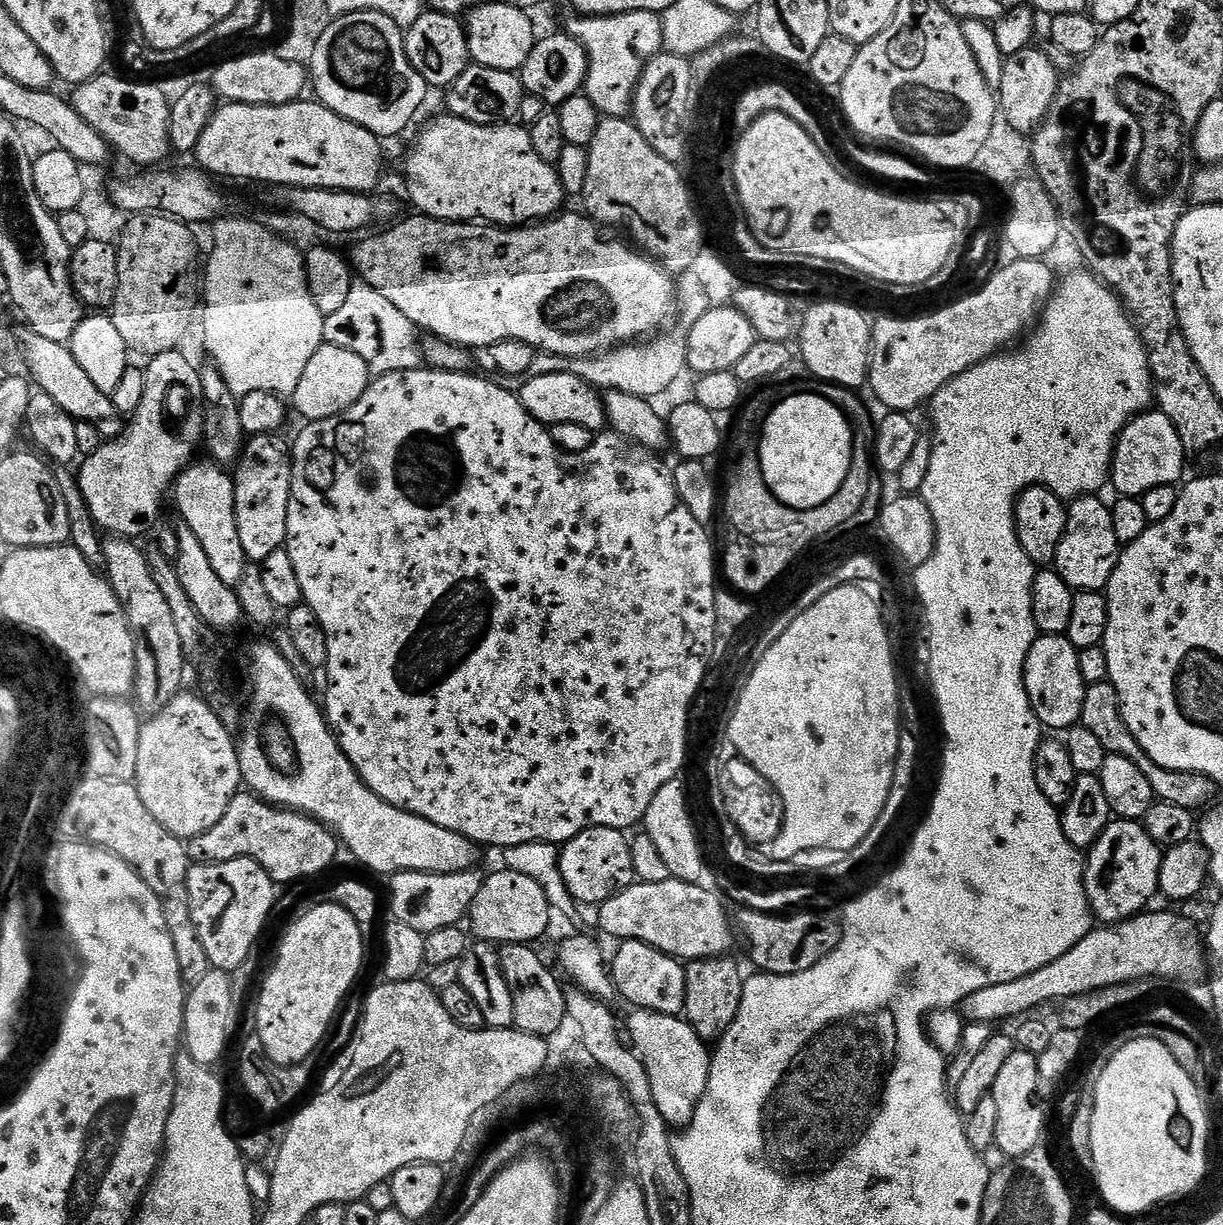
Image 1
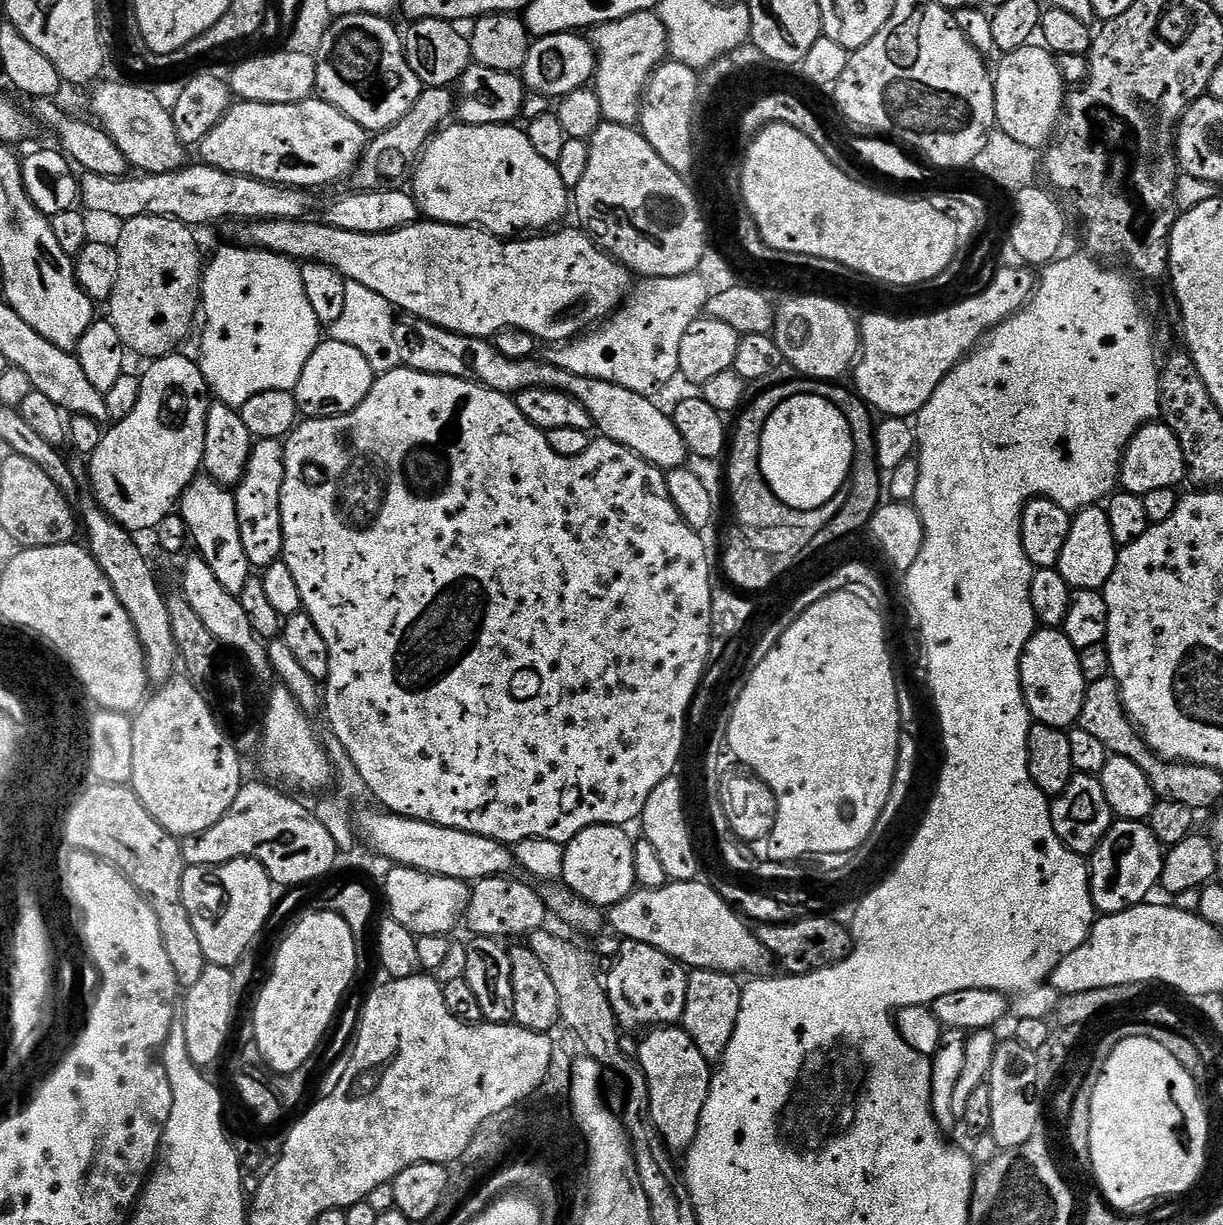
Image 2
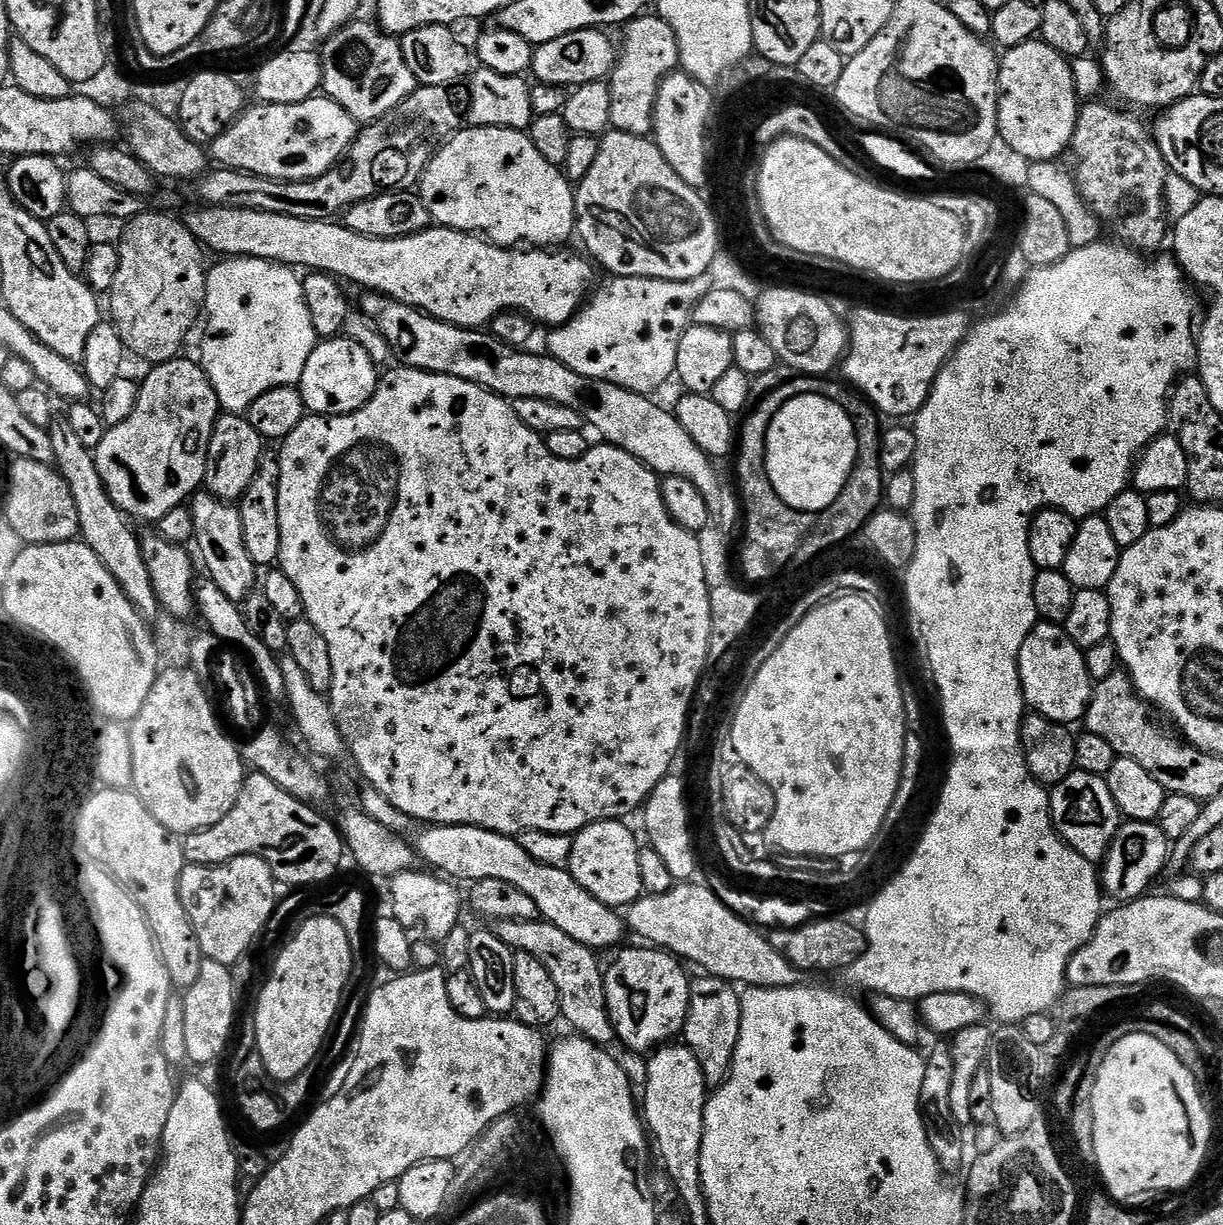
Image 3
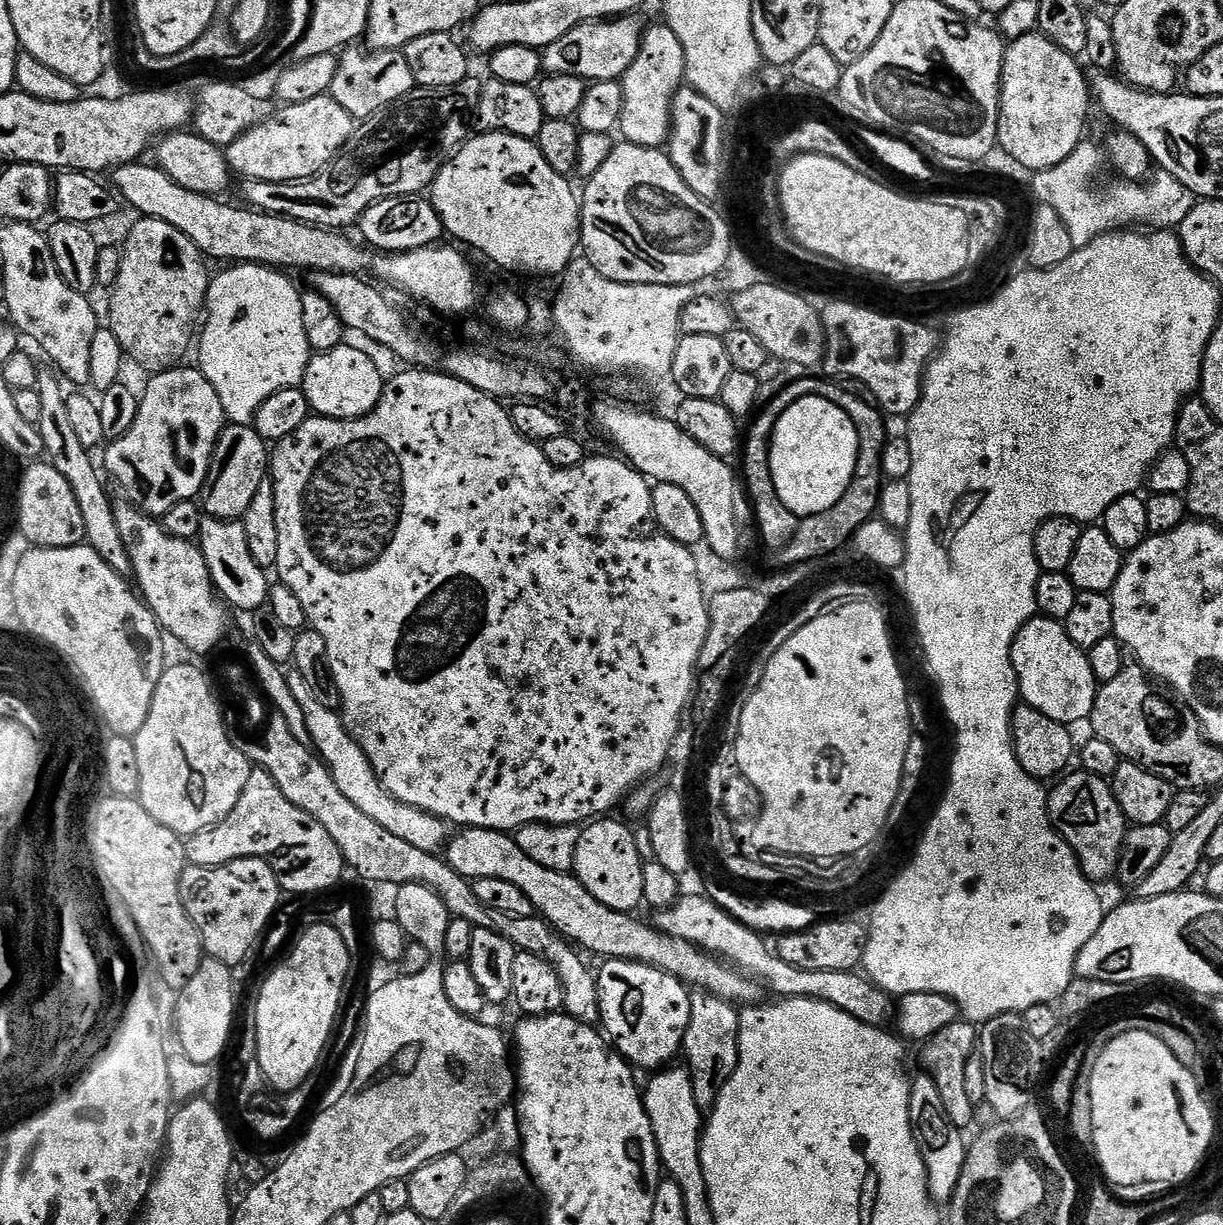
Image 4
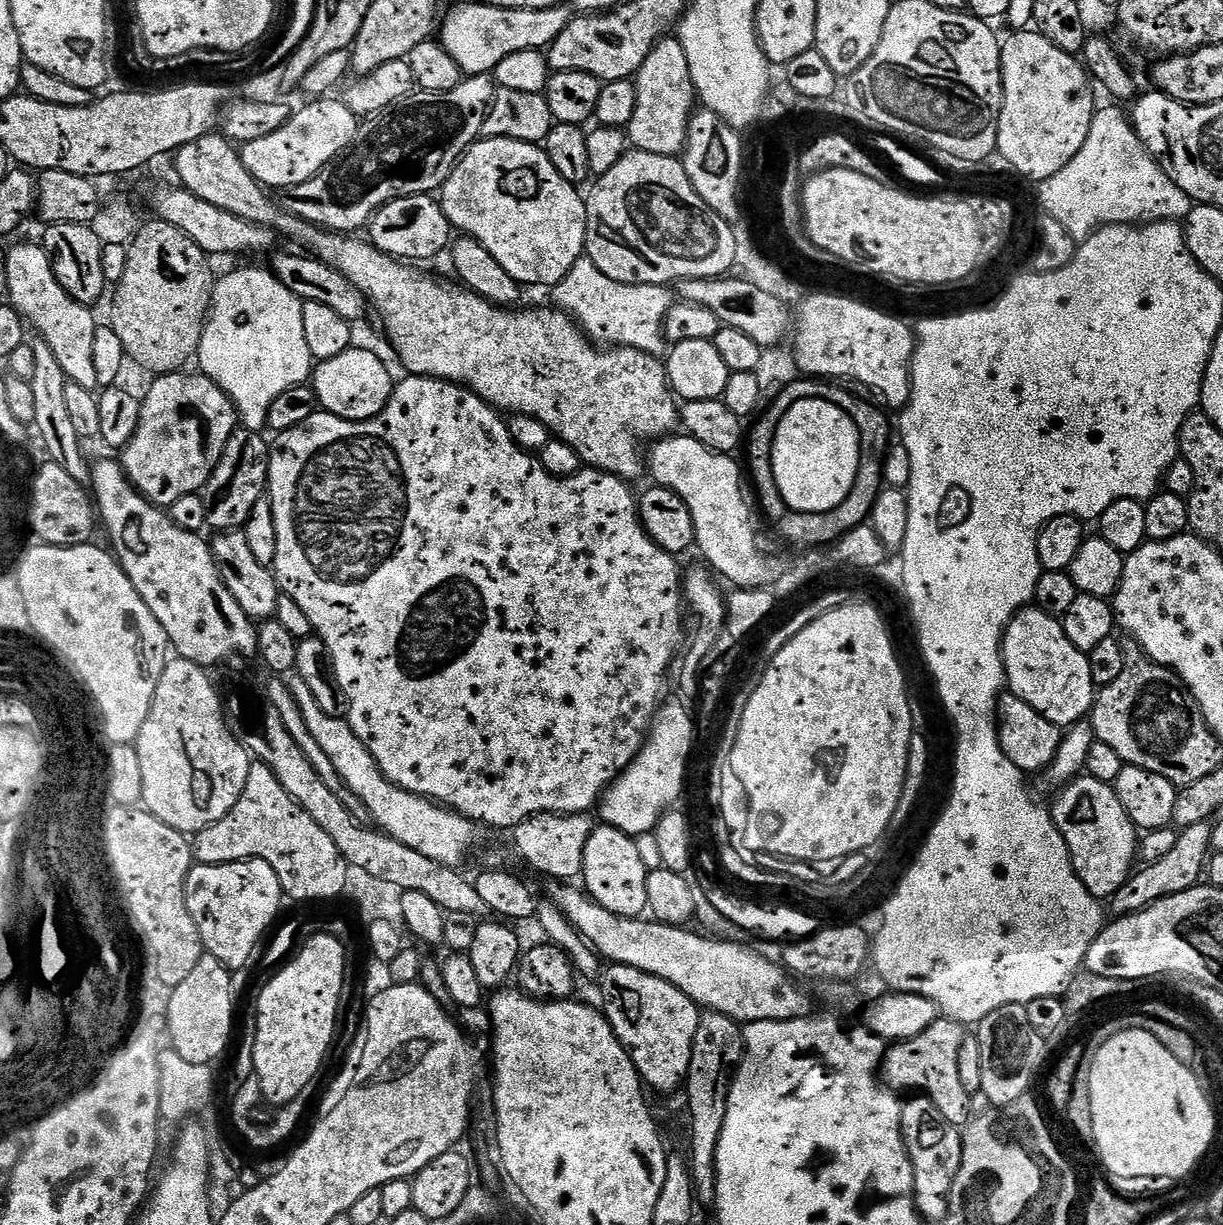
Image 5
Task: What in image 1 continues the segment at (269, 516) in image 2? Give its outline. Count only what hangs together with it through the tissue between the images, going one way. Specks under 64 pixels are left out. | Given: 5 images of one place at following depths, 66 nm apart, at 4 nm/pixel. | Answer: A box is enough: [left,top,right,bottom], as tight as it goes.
[234,434,292,566]

